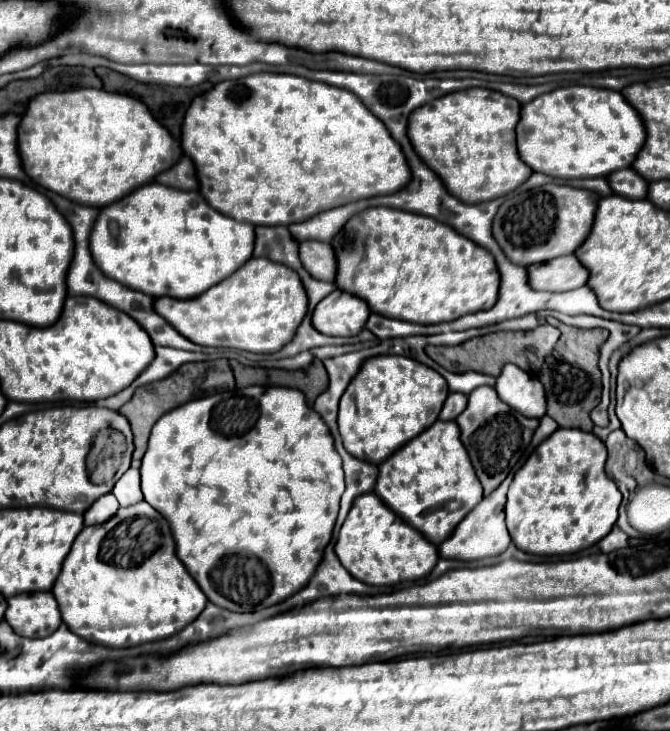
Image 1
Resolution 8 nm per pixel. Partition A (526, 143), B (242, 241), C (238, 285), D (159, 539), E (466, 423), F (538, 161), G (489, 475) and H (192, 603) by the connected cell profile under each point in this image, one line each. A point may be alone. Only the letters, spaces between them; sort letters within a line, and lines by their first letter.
A F
B
C
D H
E G

